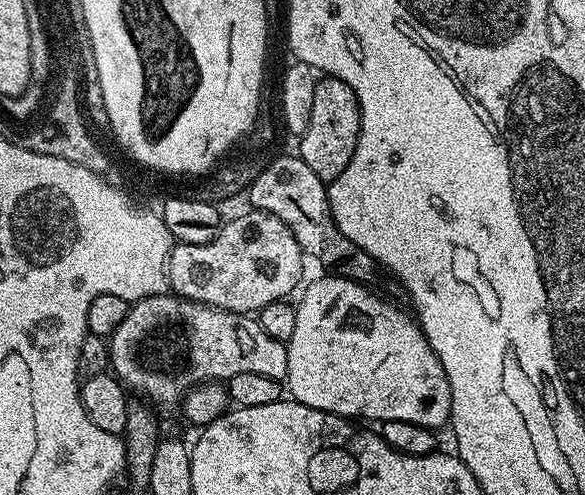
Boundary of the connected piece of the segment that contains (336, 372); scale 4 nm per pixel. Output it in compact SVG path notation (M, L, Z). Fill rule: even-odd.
M322 276L318 278L306 291L301 291L302 299L296 302L296 328L292 332L292 340L286 343L288 352L288 372L284 382L288 387L288 394L291 399L308 408L323 410L329 414L339 414L341 418L359 420L358 418L371 418L375 424L391 422L392 420L408 420L408 424L420 424L429 430L437 431L438 426L445 427L450 420L450 409L452 408L452 392L448 384L448 376L428 340L424 336L422 327L418 325L413 317L410 318L398 306L393 306L390 302L385 302L378 294L373 294L369 285L361 282L353 282L347 278L337 276Z

